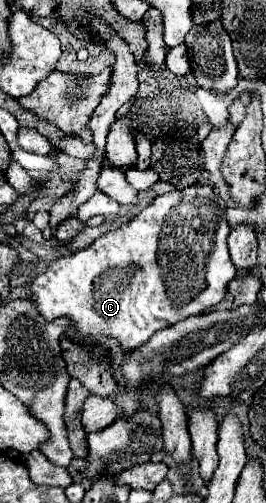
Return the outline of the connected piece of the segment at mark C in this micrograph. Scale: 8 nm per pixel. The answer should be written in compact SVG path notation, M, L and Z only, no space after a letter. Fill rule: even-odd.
M197 183L187 189L175 189L159 195L129 223L103 235L87 249L59 257L43 273L35 275L31 281L31 299L47 321L69 317L81 339L99 339L107 335L115 337L125 351L137 349L147 343L153 333L187 317L201 315L225 297L227 283L237 273L227 249L231 227L225 211L227 203L211 185Z

